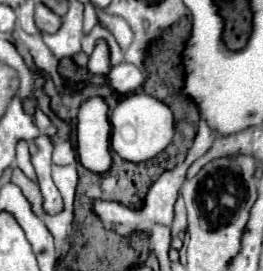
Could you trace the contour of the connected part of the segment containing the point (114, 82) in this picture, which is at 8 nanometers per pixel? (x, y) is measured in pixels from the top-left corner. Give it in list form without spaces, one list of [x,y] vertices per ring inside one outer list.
[[[116,65],[110,71],[110,85],[118,93],[135,92],[146,79],[146,73],[134,65]]]

